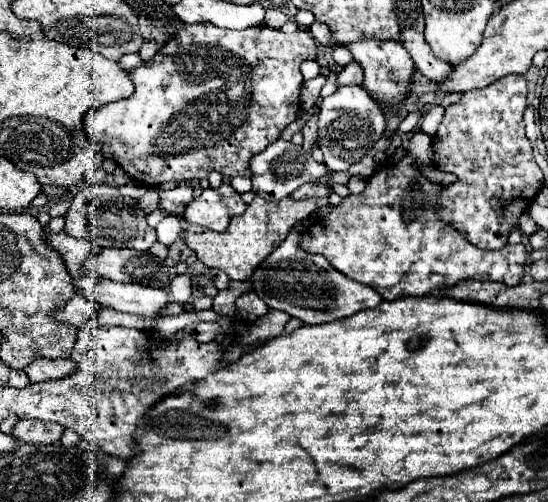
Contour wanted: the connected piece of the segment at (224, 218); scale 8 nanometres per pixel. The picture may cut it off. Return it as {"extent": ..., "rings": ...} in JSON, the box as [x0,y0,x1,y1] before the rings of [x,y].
{"extent":[182,182,246,232],"rings":[[[226,182],[218,188],[206,188],[198,198],[194,198],[182,218],[190,224],[200,224],[214,232],[224,232],[232,216],[244,214],[246,204],[242,202],[240,194]]]}

